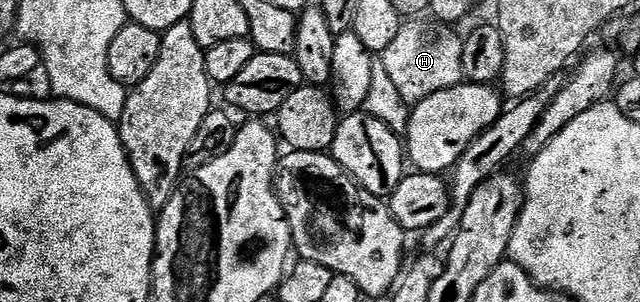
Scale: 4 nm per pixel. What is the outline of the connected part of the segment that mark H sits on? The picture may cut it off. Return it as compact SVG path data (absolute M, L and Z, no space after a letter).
M407 22L404 23L403 27L399 29L399 33L397 34L397 38L393 38L393 43L389 45L388 48L381 54L381 63L385 66L385 70L389 74L389 79L397 85L397 90L401 93L401 98L407 103L408 106L414 106L422 102L425 98L429 98L429 94L437 94L437 90L449 90L453 86L457 86L458 84L464 83L463 71L461 70L461 50L463 49L463 41L457 35L454 36L454 31L451 30L443 30L447 32L438 32L435 28L426 28L423 25L423 22Z

